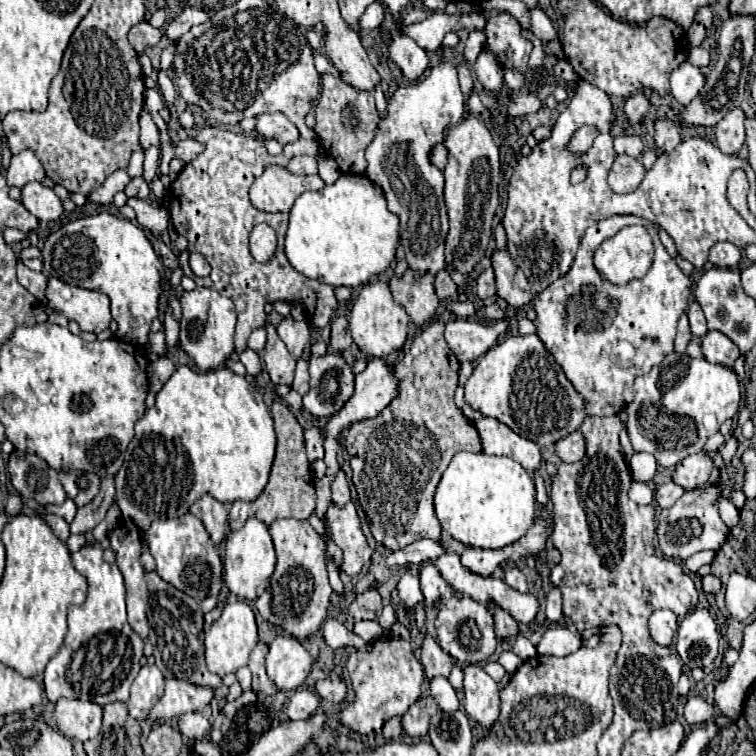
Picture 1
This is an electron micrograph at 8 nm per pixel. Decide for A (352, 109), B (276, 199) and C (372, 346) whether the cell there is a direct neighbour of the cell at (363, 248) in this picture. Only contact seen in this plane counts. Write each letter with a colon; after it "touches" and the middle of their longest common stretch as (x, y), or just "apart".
A: touches (352, 173)
B: touches (302, 193)
C: touches (370, 281)

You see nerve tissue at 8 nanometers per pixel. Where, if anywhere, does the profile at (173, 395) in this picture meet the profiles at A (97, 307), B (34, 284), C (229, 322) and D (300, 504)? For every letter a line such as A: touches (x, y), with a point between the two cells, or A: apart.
A: apart
B: apart
C: touches (209, 370)
D: touches (271, 464)

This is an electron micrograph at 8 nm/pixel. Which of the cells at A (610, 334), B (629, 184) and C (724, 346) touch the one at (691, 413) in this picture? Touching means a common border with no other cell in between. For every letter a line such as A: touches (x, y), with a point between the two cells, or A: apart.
A: touches (642, 375)
B: apart
C: touches (717, 363)

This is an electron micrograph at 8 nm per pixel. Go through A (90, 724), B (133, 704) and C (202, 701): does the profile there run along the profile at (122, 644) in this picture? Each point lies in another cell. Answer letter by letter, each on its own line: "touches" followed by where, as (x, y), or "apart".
A: touches (79, 699)
B: touches (131, 684)
C: apart

